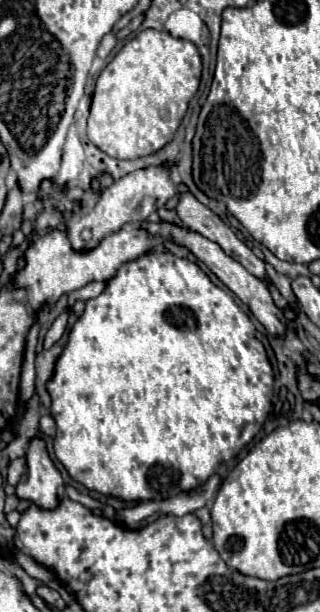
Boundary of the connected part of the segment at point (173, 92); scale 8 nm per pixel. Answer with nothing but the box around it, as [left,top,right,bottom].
[87,29,201,159]

